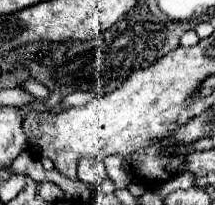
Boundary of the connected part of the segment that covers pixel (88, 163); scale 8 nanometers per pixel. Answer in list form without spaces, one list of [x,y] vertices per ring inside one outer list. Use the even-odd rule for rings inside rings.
[[[83,157],[83,161],[79,161],[79,179],[85,181],[87,185],[91,185],[93,189],[107,177],[105,173],[105,165],[99,161],[91,161],[91,157]]]

